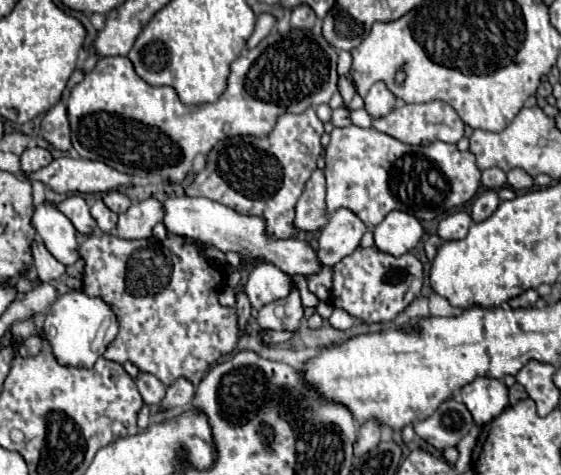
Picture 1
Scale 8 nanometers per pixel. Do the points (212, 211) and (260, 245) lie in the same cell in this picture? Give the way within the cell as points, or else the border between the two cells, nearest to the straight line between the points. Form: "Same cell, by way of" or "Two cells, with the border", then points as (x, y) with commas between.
Same cell, by way of (236, 229)

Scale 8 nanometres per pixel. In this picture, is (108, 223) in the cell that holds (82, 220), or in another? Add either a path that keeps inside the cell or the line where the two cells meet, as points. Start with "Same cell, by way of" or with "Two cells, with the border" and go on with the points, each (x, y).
Two cells, with the border (90, 206), (91, 216), (93, 216), (95, 222), (97, 223), (97, 232)

